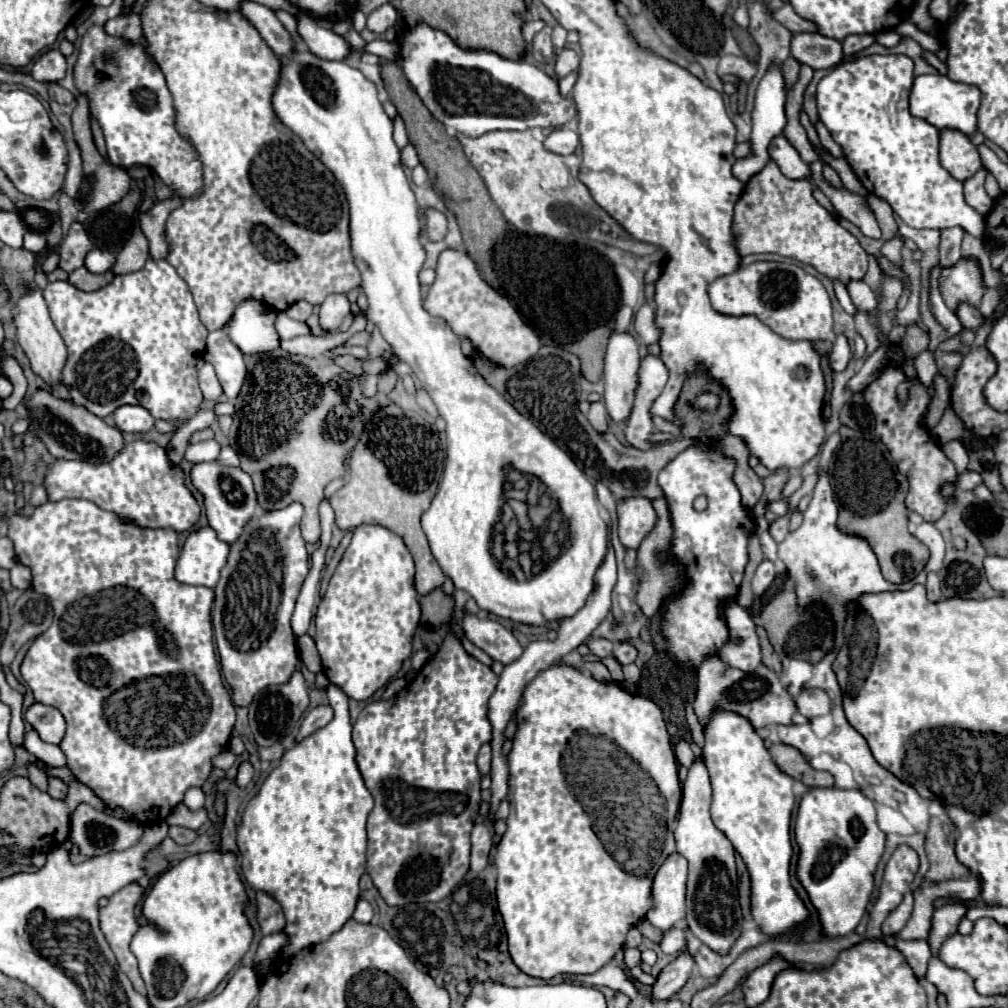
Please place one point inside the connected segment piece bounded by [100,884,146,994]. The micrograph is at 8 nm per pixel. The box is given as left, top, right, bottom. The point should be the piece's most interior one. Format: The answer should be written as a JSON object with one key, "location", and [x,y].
{"location":[118,922]}

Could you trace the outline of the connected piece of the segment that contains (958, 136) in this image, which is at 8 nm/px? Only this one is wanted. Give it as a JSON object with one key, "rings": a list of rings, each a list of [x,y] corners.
{"rings":[[[958,130],[940,132],[940,164],[960,182],[968,180],[982,168],[978,148]]]}

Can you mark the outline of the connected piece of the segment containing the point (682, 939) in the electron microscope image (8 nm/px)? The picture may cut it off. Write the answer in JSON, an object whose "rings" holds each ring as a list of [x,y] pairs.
{"rings":[[[674,926],[666,934],[662,934],[660,948],[664,954],[680,954],[686,948],[686,932],[680,926]]]}

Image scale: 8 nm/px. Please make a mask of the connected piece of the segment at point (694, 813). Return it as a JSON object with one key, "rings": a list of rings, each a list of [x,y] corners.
{"rings":[[[694,760],[692,768],[688,770],[688,778],[682,784],[682,804],[678,814],[678,828],[674,832],[676,850],[688,860],[688,866],[690,866],[686,922],[690,932],[698,940],[702,940],[710,950],[718,954],[728,954],[742,934],[740,928],[742,928],[744,916],[738,900],[734,848],[730,840],[712,824],[710,804],[712,804],[712,784],[710,784],[708,770],[702,760]]]}

